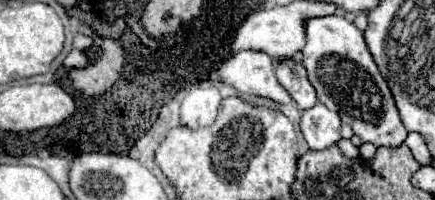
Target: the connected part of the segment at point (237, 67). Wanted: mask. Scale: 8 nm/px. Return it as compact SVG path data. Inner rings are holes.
M242 50L222 62L218 68L222 80L238 92L270 98L278 104L290 104L290 94L278 84L274 76L272 58L258 50Z

